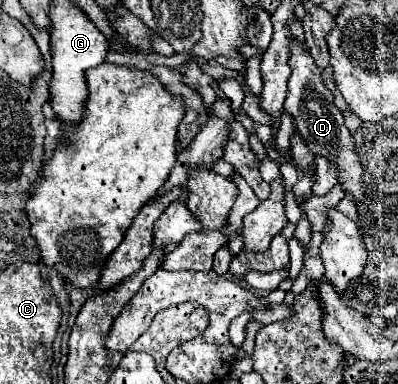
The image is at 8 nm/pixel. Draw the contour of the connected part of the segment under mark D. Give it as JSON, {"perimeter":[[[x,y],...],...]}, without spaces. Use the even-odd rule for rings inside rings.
{"perimeter":[[[292,38],[292,56],[288,64],[292,68],[292,74],[288,78],[288,96],[284,102],[284,110],[292,114],[298,134],[302,136],[302,140],[306,142],[314,158],[324,156],[326,160],[338,166],[338,182],[342,184],[344,194],[352,194],[356,208],[360,208],[364,204],[364,194],[366,194],[362,186],[364,182],[362,162],[360,162],[360,156],[354,152],[356,144],[352,134],[344,126],[344,116],[332,104],[332,92],[322,82],[322,70],[314,64],[314,58],[310,56],[310,52],[298,46],[294,38]]]}

